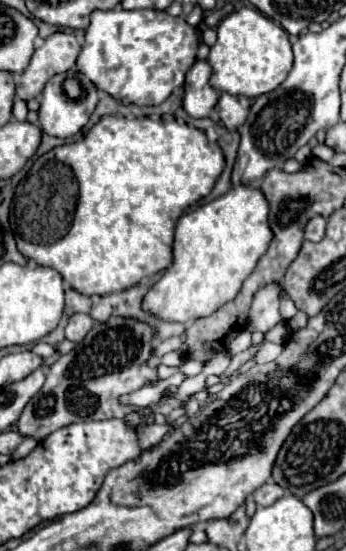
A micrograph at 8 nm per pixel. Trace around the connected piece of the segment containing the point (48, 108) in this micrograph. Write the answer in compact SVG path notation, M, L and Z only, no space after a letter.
M77 70L57 74L47 82L41 96L41 108L39 108L41 128L49 136L71 138L89 122L89 116L93 114L95 106L97 106L97 88L85 74Z

